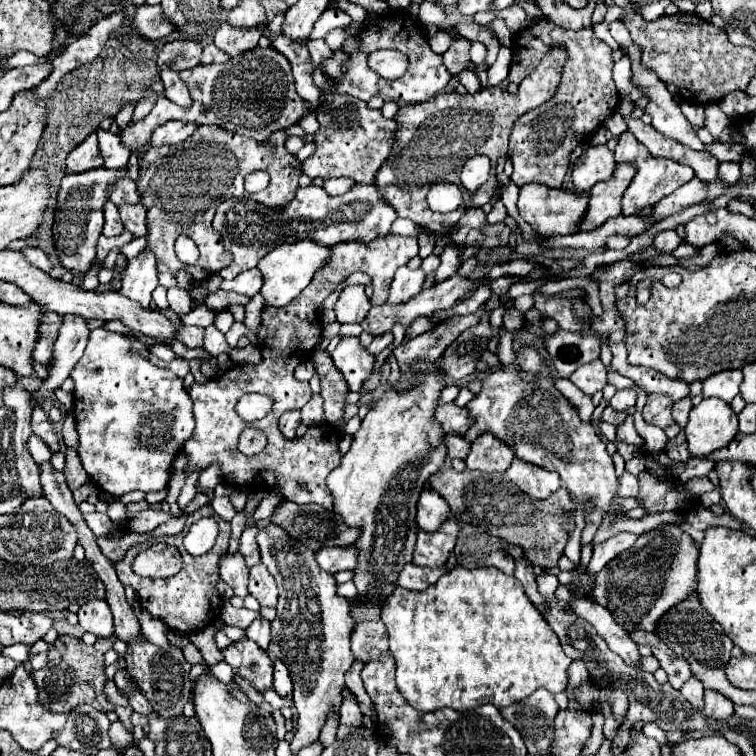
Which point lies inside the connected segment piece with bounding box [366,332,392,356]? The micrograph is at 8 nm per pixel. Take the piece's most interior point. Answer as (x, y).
(379, 343)

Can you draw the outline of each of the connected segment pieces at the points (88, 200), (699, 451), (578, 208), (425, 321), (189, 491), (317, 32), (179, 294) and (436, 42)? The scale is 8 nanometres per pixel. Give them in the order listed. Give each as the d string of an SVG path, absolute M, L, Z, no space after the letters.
M98 168L84 174L66 174L62 178L60 190L58 190L58 206L54 210L54 224L52 224L52 238L54 248L60 258L60 264L68 270L74 270L76 274L84 276L96 258L96 240L102 234L102 204L108 198L106 184L126 176L126 170L112 172L108 168Z
M704 398L690 410L684 434L692 456L710 454L726 446L738 434L738 414L722 400Z
M526 184L520 188L518 198L518 212L524 222L528 222L538 234L542 236L564 236L576 232L578 220L582 220L582 212L586 212L588 194L564 190L564 188L550 188L544 184Z
M426 316L426 318L416 318L414 320L414 324L408 328L408 332L406 332L406 340L410 340L410 338L414 338L414 336L420 336L420 334L424 334L424 332L428 332L430 328L432 328L432 316Z
M196 470L196 472L188 474L186 484L184 484L184 488L182 488L180 496L178 496L178 508L180 508L180 512L184 512L184 508L186 508L186 506L194 500L194 496L198 494L198 492L196 492L196 484L198 484L198 478L200 478L202 472L204 472L204 470Z
M330 6L330 8L326 8L326 12L318 18L318 24L314 26L314 32L310 34L310 38L324 38L330 30L334 30L334 28L344 28L344 26L348 26L348 24L352 24L352 18L350 18L346 12L342 12L340 8Z
M170 288L168 290L168 302L170 302L170 308L178 314L186 314L186 312L192 310L192 300L188 296L188 290Z
M440 30L432 40L430 40L430 48L436 52L436 54L444 54L450 46L450 34Z

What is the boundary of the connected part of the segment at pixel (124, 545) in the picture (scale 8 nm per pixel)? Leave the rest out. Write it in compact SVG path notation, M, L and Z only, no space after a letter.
M128 532L122 540L112 540L110 536L106 538L98 538L98 546L102 548L102 554L112 562L120 562L124 556L126 556L126 550L130 546L134 546L136 542L144 542L144 538L154 538L156 532L148 532L148 534L134 534L134 532Z

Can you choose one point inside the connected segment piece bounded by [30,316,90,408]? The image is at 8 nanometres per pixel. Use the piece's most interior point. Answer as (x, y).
(71, 342)

